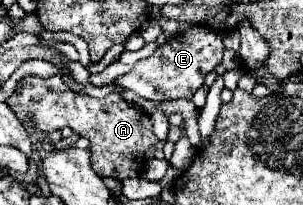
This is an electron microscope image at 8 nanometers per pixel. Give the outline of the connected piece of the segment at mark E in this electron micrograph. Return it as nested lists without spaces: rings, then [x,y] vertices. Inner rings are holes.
[[[190,27],[176,39],[160,45],[150,57],[140,59],[134,69],[114,81],[122,89],[130,89],[144,99],[190,99],[202,85],[204,77],[222,61],[222,39],[208,27]]]

